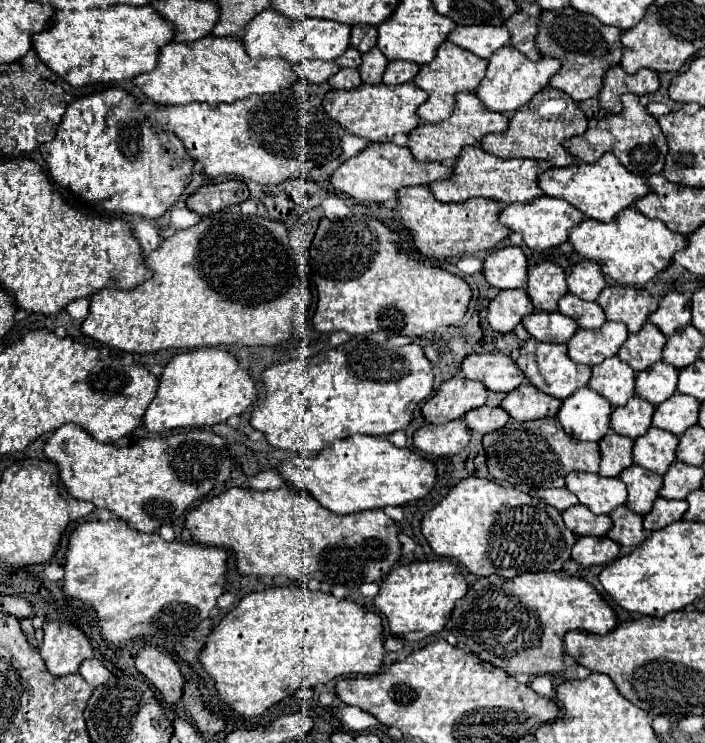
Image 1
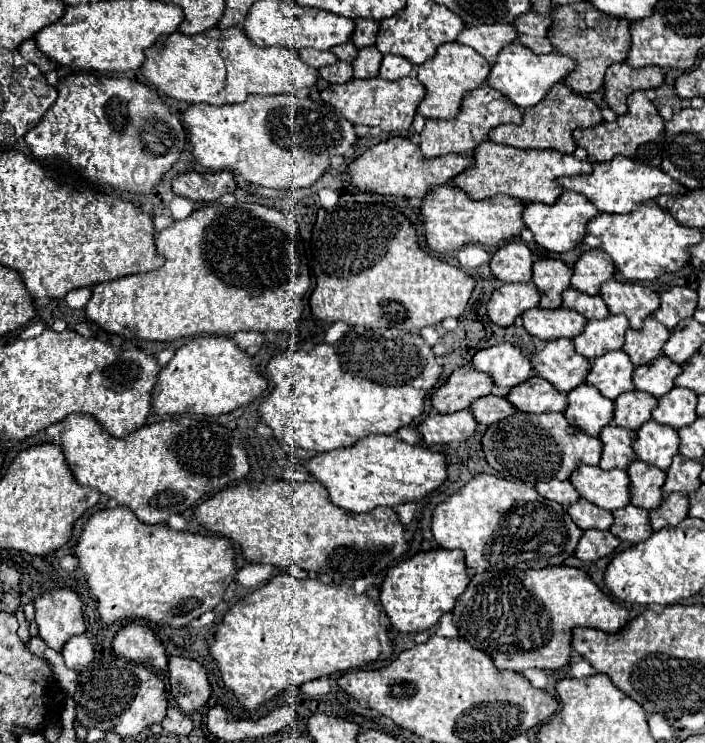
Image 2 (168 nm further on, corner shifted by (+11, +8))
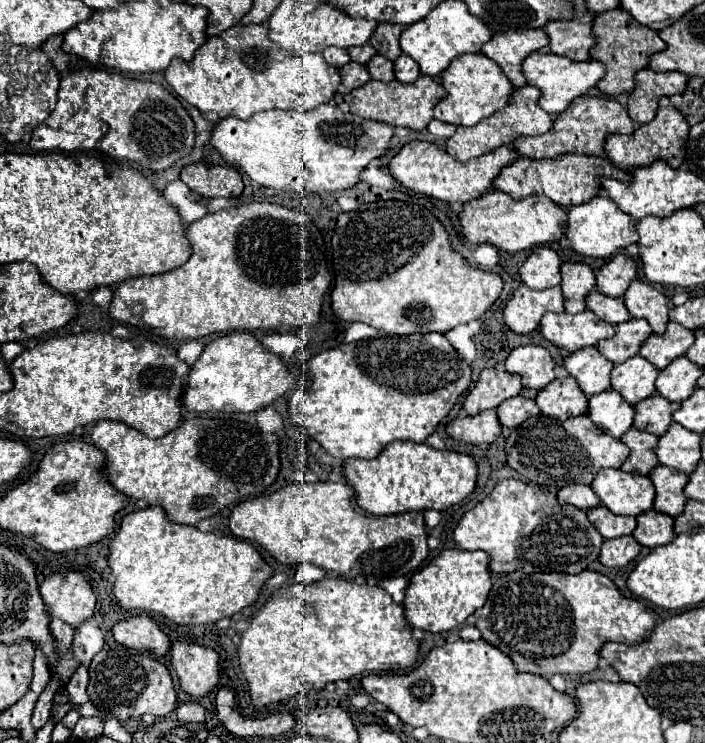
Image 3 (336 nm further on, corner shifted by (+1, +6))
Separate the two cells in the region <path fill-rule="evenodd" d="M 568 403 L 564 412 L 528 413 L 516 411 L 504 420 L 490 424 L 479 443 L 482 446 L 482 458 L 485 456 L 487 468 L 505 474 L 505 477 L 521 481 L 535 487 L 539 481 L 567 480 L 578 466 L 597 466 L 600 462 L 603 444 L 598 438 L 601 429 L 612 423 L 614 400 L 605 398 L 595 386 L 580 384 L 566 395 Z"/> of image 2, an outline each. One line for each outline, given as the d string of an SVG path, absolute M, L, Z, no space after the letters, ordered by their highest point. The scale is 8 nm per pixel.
M580 384L571 392L566 395L568 403L563 412L567 422L571 426L575 426L578 430L582 430L588 436L598 437L601 429L604 426L610 425L612 423L612 418L614 414L614 400L605 398L595 386L589 384Z
M516 411L508 418L490 424L486 431L478 442L482 446L482 458L485 456L489 462L489 465L486 465L487 468L505 474L505 477L510 480L521 481L531 487L535 487L539 481L567 480L578 466L599 465L603 449L600 438L588 436L582 430L571 426L562 412L528 413Z

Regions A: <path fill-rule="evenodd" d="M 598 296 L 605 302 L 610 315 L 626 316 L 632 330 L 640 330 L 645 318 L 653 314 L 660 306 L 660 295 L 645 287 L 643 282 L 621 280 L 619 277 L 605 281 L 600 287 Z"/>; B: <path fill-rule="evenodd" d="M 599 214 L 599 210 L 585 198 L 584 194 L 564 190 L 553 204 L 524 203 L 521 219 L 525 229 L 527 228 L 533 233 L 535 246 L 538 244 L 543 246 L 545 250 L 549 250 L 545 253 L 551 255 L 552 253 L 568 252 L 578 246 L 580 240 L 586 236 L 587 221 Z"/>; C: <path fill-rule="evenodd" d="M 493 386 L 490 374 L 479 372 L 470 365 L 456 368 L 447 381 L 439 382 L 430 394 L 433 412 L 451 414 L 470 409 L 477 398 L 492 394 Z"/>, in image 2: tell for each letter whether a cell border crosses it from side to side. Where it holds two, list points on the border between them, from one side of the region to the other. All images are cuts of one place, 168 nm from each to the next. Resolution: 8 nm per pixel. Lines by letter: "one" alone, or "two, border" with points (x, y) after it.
A: one
B: one
C: one

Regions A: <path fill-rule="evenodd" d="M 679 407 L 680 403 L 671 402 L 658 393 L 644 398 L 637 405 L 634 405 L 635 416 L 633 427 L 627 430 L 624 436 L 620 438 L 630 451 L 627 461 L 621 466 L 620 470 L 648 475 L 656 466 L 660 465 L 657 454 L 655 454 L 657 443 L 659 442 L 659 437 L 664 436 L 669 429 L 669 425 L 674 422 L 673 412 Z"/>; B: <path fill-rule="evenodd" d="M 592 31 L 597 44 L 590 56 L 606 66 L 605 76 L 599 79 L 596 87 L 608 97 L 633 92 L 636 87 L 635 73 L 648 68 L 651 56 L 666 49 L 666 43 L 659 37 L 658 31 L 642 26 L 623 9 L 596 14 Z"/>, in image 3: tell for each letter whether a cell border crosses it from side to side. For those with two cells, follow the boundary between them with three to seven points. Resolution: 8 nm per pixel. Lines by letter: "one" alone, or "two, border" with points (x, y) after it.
A: two, border (633, 427), (654, 433), (658, 437)
B: one

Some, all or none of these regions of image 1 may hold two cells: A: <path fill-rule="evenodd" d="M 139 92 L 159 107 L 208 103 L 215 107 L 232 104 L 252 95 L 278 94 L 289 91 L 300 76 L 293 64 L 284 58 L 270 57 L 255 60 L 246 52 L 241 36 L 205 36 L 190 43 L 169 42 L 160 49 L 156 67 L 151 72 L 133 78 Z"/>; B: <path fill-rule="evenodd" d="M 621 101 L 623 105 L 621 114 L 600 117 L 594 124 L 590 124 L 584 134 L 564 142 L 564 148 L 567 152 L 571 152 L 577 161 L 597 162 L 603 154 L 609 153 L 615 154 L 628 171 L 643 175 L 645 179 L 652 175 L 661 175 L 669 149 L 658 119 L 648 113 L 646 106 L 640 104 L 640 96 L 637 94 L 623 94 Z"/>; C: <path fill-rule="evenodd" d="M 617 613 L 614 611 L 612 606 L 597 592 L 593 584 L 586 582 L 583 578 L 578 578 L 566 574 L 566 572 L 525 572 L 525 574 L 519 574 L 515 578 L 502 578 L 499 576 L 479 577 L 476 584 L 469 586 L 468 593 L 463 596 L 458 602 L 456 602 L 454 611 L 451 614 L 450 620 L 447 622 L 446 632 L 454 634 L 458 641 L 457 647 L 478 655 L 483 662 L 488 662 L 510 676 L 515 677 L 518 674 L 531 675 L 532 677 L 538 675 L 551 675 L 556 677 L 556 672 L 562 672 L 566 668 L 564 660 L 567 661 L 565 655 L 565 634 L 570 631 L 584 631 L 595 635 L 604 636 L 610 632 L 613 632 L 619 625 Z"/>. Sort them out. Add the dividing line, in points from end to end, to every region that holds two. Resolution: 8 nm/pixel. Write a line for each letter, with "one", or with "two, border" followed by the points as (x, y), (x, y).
A: one
B: one
C: one

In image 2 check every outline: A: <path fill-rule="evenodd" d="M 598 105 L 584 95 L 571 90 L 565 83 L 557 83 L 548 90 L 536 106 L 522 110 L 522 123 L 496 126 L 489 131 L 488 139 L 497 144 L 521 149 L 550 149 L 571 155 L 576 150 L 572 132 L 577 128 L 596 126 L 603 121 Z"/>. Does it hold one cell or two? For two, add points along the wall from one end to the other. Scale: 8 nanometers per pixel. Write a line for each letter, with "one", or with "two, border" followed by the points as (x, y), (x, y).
A: one

